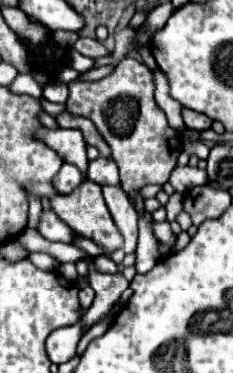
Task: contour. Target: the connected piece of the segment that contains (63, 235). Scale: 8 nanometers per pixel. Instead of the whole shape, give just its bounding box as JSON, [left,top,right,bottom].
[39,212,73,244]

